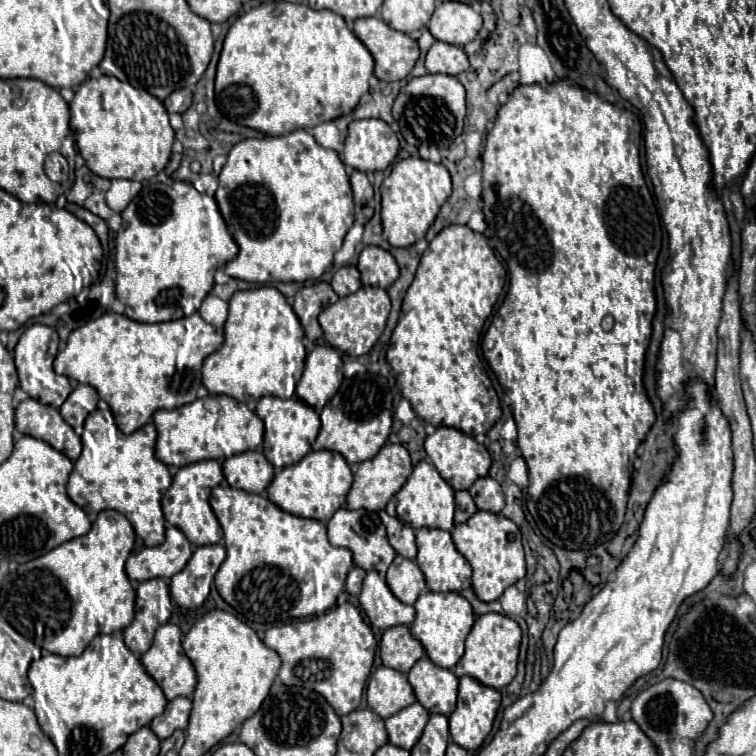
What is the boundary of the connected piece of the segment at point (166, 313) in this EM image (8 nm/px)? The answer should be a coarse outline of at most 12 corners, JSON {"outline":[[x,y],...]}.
{"outline":[[150,179],[122,211],[116,297],[196,313],[236,241],[214,197]]}

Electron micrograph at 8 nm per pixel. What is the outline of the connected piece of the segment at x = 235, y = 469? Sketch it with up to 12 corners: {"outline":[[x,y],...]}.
{"outline":[[262,451],[228,457],[230,487],[262,493],[274,469]]}

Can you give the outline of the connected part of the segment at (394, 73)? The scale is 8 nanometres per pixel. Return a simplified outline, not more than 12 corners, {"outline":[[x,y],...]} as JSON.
{"outline":[[362,17],[354,33],[372,53],[380,81],[400,81],[420,57],[410,35],[382,17]]}

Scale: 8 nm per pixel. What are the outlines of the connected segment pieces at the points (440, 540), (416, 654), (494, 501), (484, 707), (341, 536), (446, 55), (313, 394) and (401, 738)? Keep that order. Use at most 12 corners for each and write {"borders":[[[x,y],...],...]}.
{"borders":[[[416,531],[430,591],[460,591],[470,563],[448,531]],[[408,625],[384,631],[380,657],[386,667],[408,673],[424,647]],[[490,475],[470,487],[476,507],[500,513],[502,485]],[[460,679],[450,735],[468,751],[492,731],[500,691]],[[338,509],[328,539],[366,571],[396,557],[378,513]],[[436,41],[428,73],[458,75],[470,67],[462,47]],[[318,345],[296,395],[320,413],[342,379],[342,355]],[[420,703],[388,717],[390,743],[412,749],[430,713]]]}

